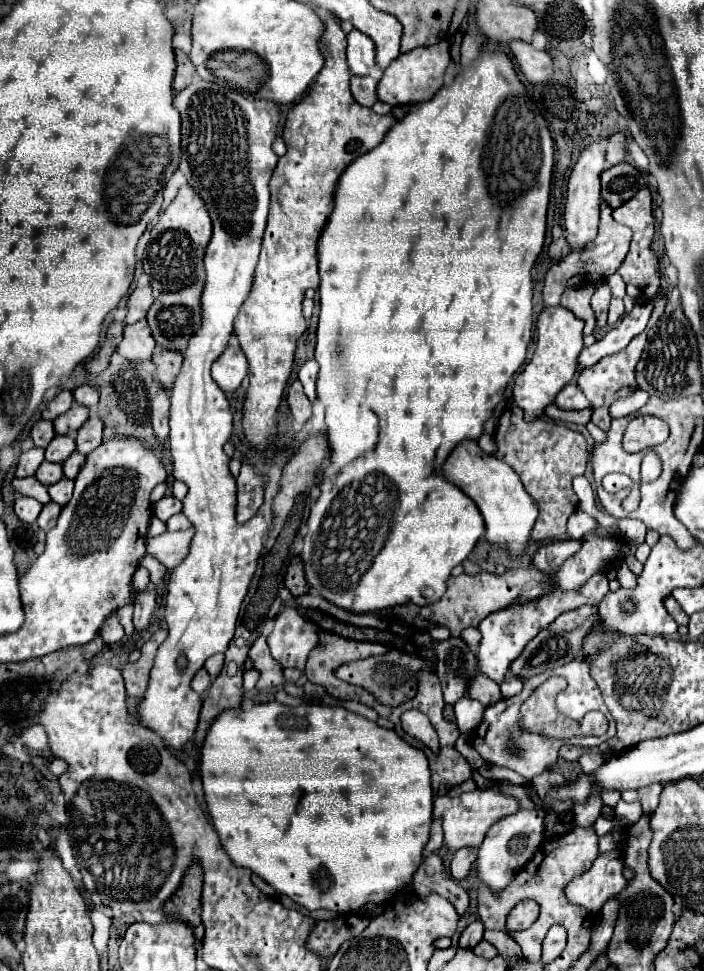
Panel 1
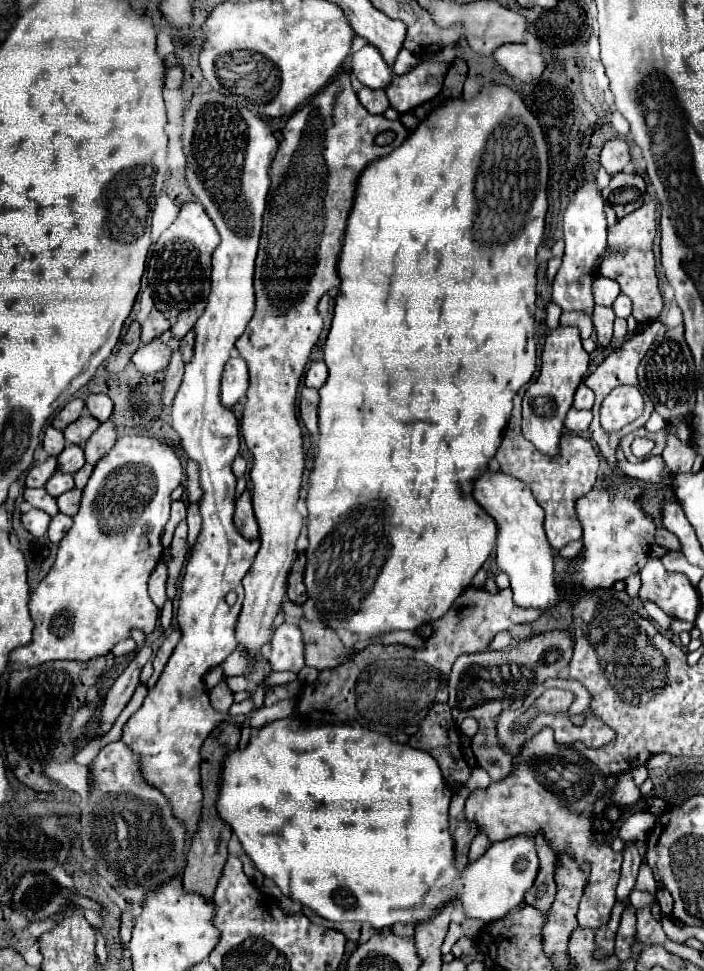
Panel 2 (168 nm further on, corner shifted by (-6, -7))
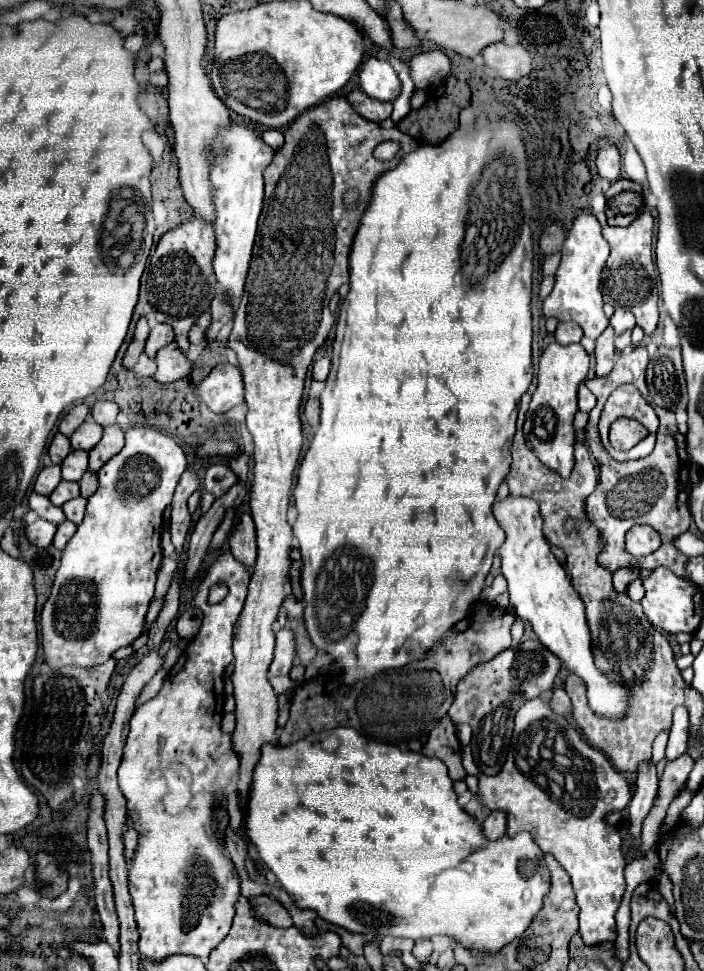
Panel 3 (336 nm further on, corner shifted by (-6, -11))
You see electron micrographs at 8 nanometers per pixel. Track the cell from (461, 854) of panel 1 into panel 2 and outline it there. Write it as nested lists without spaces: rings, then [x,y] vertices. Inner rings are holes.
[[[476,834],[476,838],[472,840],[470,844],[470,852],[468,852],[468,862],[474,862],[478,860],[490,846],[490,840],[484,836],[484,834]]]

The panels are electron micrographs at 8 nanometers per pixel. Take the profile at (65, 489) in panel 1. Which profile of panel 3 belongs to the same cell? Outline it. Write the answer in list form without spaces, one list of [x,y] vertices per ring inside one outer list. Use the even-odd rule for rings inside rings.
[[[78,496],[78,498],[70,500],[70,502],[66,502],[66,504],[62,506],[62,510],[64,510],[64,514],[66,514],[66,518],[68,518],[70,522],[74,522],[74,524],[80,524],[80,522],[82,522],[82,518],[84,518],[86,500],[84,500],[82,496]]]

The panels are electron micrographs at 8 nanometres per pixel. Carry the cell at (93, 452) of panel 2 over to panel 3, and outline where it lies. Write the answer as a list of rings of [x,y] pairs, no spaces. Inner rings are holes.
[[[118,426],[104,428],[102,440],[90,450],[90,470],[98,472],[124,446],[124,432]]]

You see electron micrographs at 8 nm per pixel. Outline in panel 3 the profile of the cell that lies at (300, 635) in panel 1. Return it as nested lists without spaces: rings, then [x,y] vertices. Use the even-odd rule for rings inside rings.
[[[282,628],[276,632],[276,650],[274,660],[270,664],[270,674],[288,674],[294,666],[294,634],[290,628]]]

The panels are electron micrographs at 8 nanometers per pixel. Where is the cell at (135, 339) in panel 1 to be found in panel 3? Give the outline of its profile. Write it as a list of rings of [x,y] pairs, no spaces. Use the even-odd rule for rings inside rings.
[[[176,342],[168,344],[166,348],[158,352],[156,364],[158,364],[158,370],[154,374],[154,380],[162,384],[170,384],[170,382],[188,378],[192,374],[192,362],[188,360],[188,356],[180,350]]]

